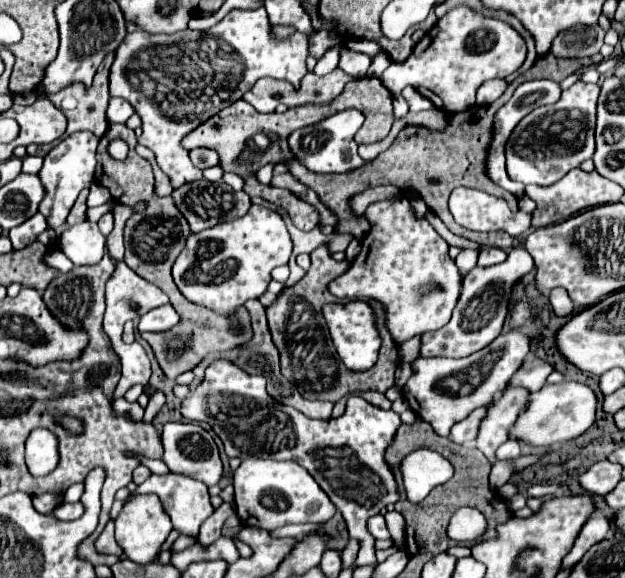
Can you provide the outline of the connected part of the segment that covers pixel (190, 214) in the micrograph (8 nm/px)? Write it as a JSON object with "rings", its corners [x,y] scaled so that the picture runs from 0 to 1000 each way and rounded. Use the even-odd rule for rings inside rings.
{"rings":[[[317,311],[317,315],[298,318],[288,329],[278,329],[275,343],[310,401],[339,394],[355,384],[368,384],[371,377],[384,377],[397,367],[400,353],[403,353],[394,332],[374,332],[365,318],[342,318],[339,322],[339,315],[333,315],[333,311]]]}

